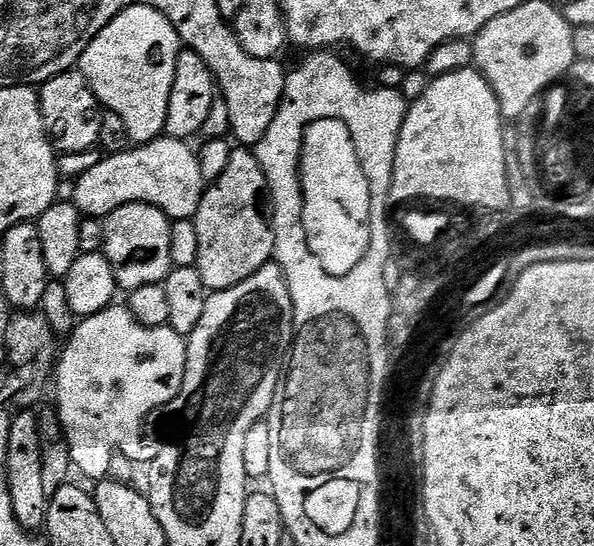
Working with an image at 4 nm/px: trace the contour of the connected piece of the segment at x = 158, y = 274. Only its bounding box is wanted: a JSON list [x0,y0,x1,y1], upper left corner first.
[104,204,174,293]

